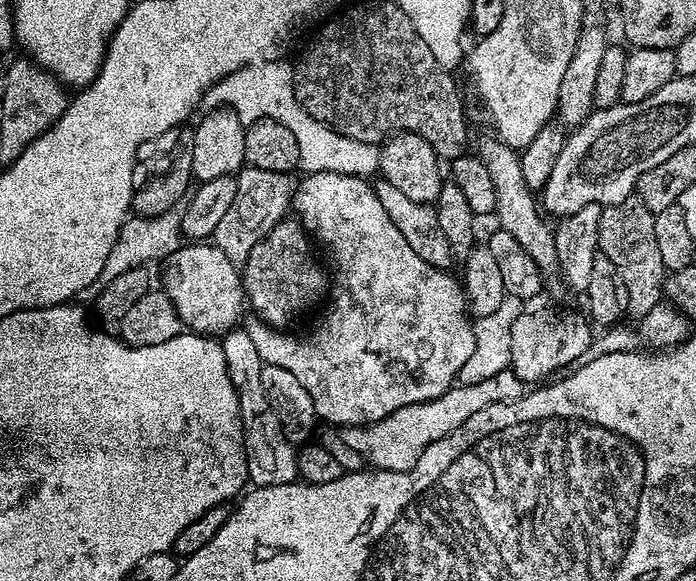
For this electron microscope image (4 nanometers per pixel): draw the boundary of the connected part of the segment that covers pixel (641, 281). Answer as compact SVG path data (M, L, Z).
M638 198L623 200L621 204L609 207L606 212L606 219L600 226L599 247L606 250L607 256L616 263L619 272L620 283L626 293L626 304L636 311L637 317L645 316L653 311L654 306L662 300L666 269L662 262L662 254L658 252L658 238L654 238L655 215Z

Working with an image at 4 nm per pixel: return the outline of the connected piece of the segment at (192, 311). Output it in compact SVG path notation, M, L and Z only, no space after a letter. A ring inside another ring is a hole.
M200 242L195 246L181 246L167 258L162 268L162 290L174 302L185 329L216 338L233 331L240 311L246 308L241 269L233 266L230 258L211 243Z

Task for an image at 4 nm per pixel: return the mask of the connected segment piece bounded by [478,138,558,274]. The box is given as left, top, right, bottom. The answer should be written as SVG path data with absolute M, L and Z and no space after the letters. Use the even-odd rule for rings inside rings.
M495 138L484 140L478 149L478 155L490 178L494 178L494 194L496 195L495 219L500 219L499 227L508 231L521 243L522 249L530 254L541 272L555 273L558 265L556 262L556 234L553 225L547 224L540 217L541 209L538 207L537 197L534 191L526 184L523 178L522 166L520 165L520 152L509 144Z

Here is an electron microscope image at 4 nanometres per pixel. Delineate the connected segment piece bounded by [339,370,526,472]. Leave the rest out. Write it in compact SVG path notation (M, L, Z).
M505 370L474 385L453 386L446 394L433 400L402 406L402 410L394 410L394 414L373 424L341 427L339 433L347 445L358 450L373 469L386 472L409 472L426 450L426 446L458 430L458 426L462 426L462 422L466 422L470 414L478 414L478 410L486 410L486 406L491 404L522 398L525 391L525 381L520 380L518 374Z

